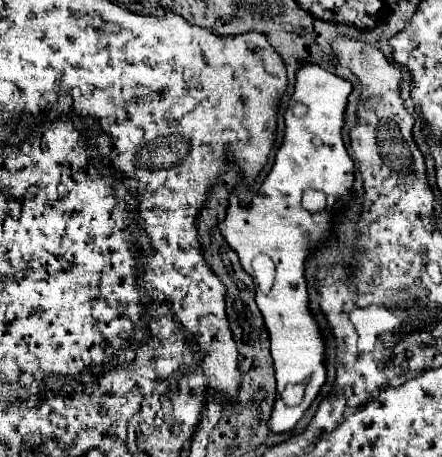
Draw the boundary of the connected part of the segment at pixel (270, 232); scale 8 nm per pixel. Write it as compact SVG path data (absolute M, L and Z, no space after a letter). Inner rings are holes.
M304 65L296 75L298 81L294 85L290 105L284 113L284 141L276 153L272 171L268 173L260 187L260 193L254 195L248 207L242 207L232 195L226 219L218 225L228 245L238 253L246 273L252 275L252 259L256 255L268 255L276 265L276 279L272 291L268 295L256 291L256 303L264 315L264 323L270 335L270 353L276 369L278 399L268 421L274 433L290 431L302 419L304 411L310 407L326 381L326 339L314 313L310 311L308 283L304 271L306 259L314 253L314 249L330 241L330 237L334 235L332 223L336 213L332 207L326 207L322 211L304 209L302 193L306 189L320 189L330 199L352 197L354 185L354 161L350 159L342 139L352 83L336 77L320 65ZM296 103L304 103L308 107L308 113L302 117L294 117L292 107ZM288 383L304 385L304 401L300 405L290 407L280 399L280 393Z

